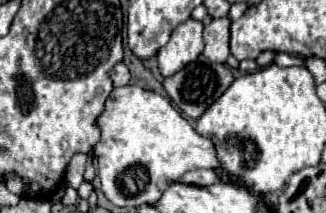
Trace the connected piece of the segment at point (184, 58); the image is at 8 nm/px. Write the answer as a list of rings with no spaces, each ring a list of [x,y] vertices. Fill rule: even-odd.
[[[187,19],[171,31],[169,41],[159,49],[157,61],[163,77],[181,71],[187,63],[195,61],[203,51],[203,25],[201,21]]]

